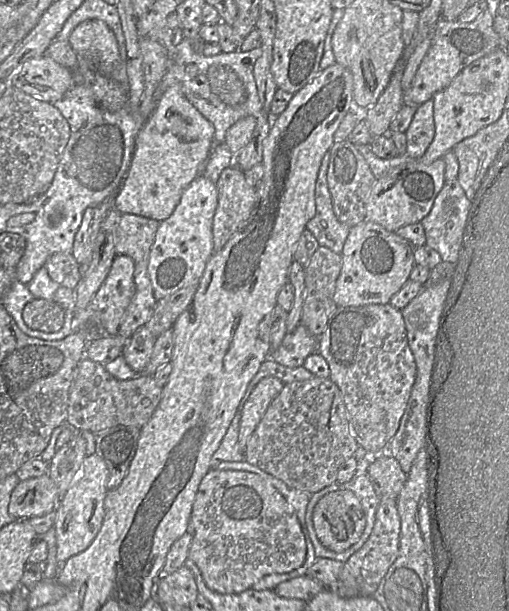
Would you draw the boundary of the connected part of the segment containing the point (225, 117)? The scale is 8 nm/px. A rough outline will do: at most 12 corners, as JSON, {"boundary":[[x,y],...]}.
{"boundary":[[184,38],[157,98],[179,85],[214,126],[256,119],[253,75],[262,48],[204,56]]}

